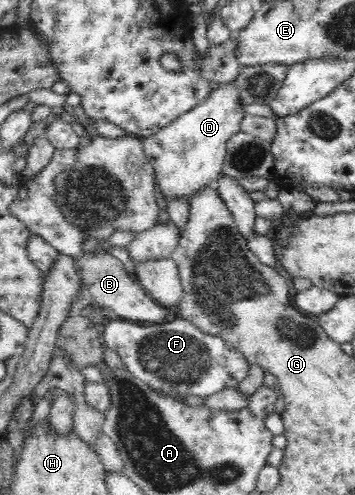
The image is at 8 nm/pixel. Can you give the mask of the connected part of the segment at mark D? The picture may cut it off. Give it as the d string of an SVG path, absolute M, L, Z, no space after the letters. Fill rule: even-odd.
M225 84L205 104L142 139L142 148L154 172L155 185L166 202L189 203L197 193L214 186L222 174L227 140L240 129L243 115L235 86Z

